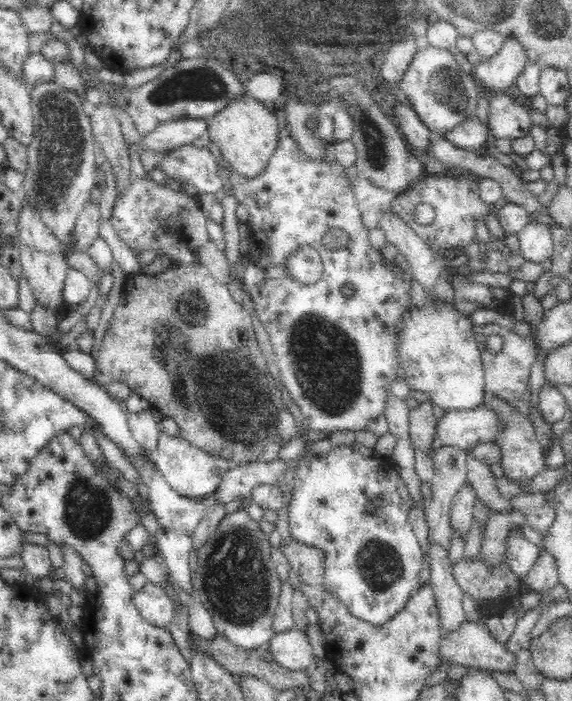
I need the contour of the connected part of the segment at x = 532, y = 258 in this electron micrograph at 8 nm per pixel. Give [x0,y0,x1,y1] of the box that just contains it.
[516,223,552,265]

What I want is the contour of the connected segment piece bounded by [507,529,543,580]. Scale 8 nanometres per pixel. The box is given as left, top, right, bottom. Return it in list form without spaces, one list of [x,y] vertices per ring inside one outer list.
[[[520,530],[511,534],[509,538],[507,562],[512,573],[520,580],[523,580],[537,563],[543,548],[539,548],[536,544],[524,539],[521,536]]]

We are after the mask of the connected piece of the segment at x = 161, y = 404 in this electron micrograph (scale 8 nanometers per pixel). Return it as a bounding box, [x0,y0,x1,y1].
[94,262,282,465]

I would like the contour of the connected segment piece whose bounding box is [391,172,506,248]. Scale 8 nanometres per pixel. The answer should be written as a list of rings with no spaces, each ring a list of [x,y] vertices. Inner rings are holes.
[[[451,172],[444,176],[426,176],[424,180],[416,181],[414,184],[398,194],[391,202],[391,209],[407,222],[415,233],[424,242],[433,242],[437,246],[452,248],[454,246],[465,247],[475,235],[475,223],[482,221],[487,225],[489,232],[498,240],[504,238],[502,229],[496,221],[497,209],[500,204],[484,204],[478,201],[476,191],[476,178],[467,173]],[[418,202],[430,202],[436,206],[436,220],[429,225],[421,225],[413,219],[412,211]]]

